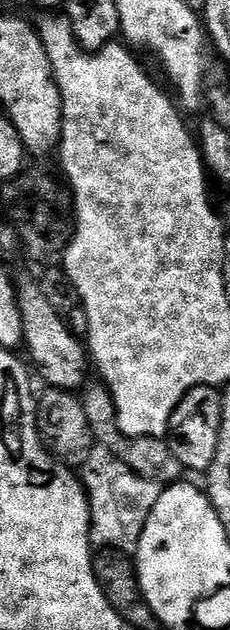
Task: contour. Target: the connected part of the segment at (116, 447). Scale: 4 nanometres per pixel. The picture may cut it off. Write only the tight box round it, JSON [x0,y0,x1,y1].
[82,382,186,485]

